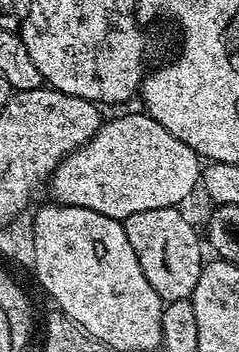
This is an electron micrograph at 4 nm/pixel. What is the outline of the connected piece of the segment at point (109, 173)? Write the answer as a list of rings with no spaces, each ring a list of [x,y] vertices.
[[[145,112],[122,114],[119,118],[103,121],[102,127],[80,148],[76,148],[61,162],[48,179],[50,194],[55,203],[76,208],[92,208],[100,216],[124,220],[136,212],[152,208],[181,207],[182,201],[200,186],[203,163],[198,154],[184,140],[176,140],[164,124]]]

